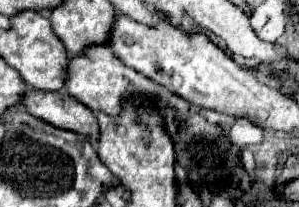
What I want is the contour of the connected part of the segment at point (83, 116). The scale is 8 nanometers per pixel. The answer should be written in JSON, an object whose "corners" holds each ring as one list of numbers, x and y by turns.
{"corners":[[30,89,26,97,22,99,22,103,26,111,30,111,34,117,54,127,74,131,78,135,84,135,90,141,98,139,100,127,98,127,98,121,94,119,94,113,86,109,86,105,82,105,78,99,66,93,64,95,62,93,42,93,42,91]]}

